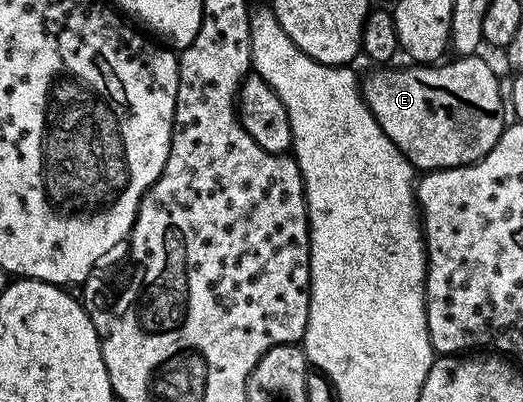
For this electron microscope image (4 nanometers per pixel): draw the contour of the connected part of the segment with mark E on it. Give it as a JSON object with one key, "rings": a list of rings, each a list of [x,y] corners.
{"rings":[[[481,55],[460,56],[451,59],[451,64],[447,62],[439,63],[437,66],[410,66],[414,68],[394,68],[395,66],[382,66],[374,72],[370,77],[361,81],[362,97],[366,100],[368,110],[372,110],[372,114],[376,118],[376,122],[380,122],[380,130],[384,130],[384,134],[388,134],[388,138],[392,138],[392,142],[396,142],[396,146],[404,155],[410,159],[410,163],[415,169],[421,170],[423,173],[435,172],[441,168],[459,168],[465,164],[474,164],[480,158],[484,158],[484,154],[488,154],[488,150],[492,150],[492,146],[496,146],[496,142],[500,138],[503,128],[507,127],[504,122],[504,102],[500,98],[500,79],[499,73],[494,73],[494,68],[486,60],[481,60]]]}

